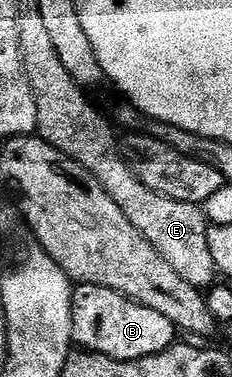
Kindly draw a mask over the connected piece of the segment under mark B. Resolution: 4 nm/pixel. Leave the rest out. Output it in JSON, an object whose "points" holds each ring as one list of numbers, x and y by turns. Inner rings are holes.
{"points":[[76,285,72,291,72,339,81,350,133,361,166,351,177,340,178,330,166,315,142,307,118,291,97,285]]}

